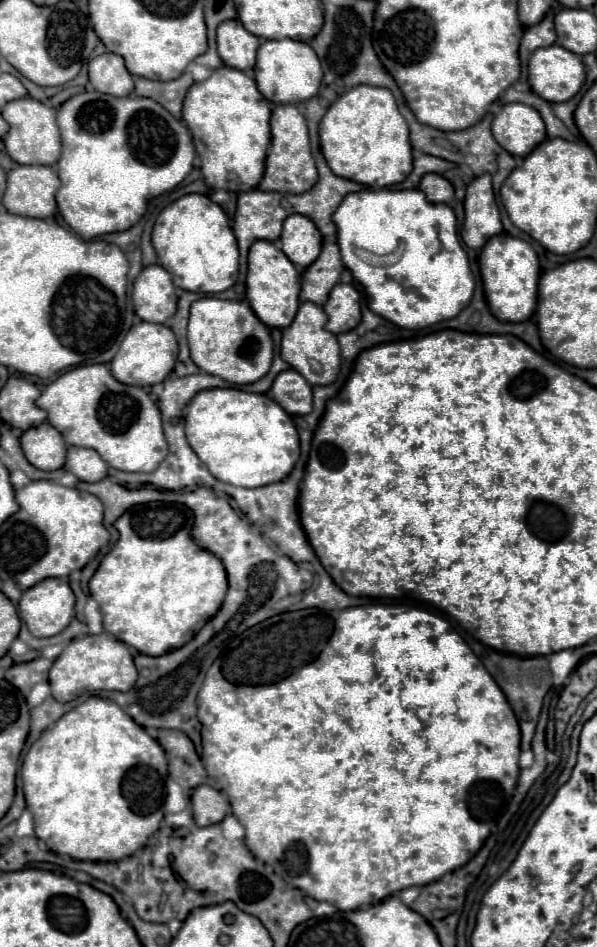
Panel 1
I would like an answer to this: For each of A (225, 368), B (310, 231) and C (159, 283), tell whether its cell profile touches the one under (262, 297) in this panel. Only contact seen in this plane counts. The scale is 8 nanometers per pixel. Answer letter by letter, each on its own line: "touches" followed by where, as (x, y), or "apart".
A: touches (257, 315)
B: touches (287, 257)
C: apart

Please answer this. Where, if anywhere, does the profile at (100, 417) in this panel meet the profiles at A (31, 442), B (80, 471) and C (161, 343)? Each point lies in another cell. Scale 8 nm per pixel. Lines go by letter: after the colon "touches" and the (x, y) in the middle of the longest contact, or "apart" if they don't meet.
A: touches (58, 431)
B: touches (92, 449)
C: touches (122, 382)

